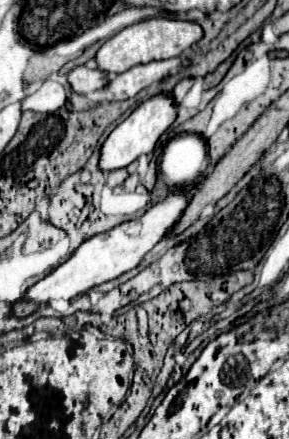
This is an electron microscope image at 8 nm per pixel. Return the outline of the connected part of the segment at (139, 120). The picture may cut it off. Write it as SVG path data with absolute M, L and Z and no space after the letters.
M157 94L153 98L149 98L147 102L143 102L137 110L131 112L131 116L127 120L123 120L103 142L101 146L101 156L99 156L99 168L107 174L111 170L117 168L125 168L129 166L133 160L137 160L141 154L149 154L153 152L157 140L161 138L161 134L175 122L177 118L177 108L173 104L173 96L171 94Z

